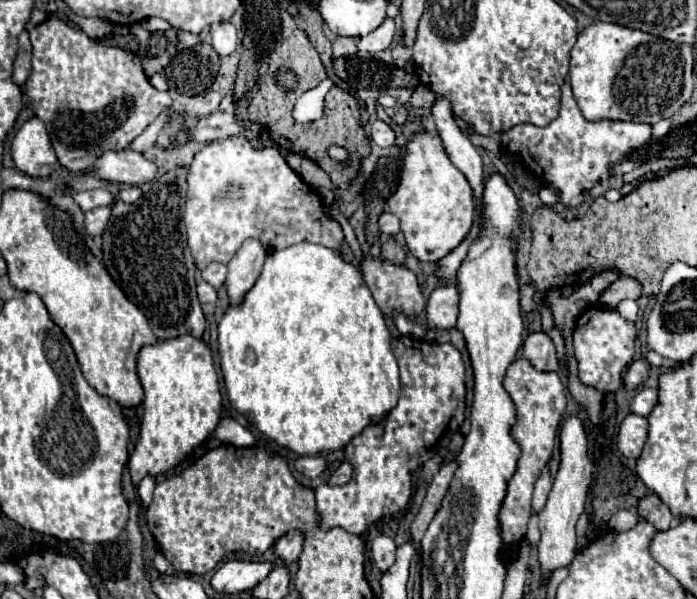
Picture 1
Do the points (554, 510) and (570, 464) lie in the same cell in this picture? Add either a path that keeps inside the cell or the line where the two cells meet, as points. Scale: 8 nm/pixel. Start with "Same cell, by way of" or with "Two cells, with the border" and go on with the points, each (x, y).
Same cell, by way of (559, 487)

